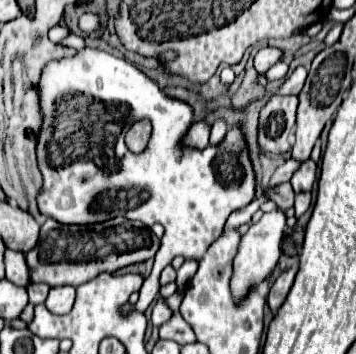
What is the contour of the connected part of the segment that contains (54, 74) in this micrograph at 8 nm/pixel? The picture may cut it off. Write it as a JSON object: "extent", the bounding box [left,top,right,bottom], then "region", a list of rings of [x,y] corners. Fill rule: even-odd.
{"extent":[38,48,256,270],"region":[[[84,48],[72,58],[52,60],[38,82],[40,104],[44,112],[42,136],[38,136],[38,166],[44,176],[44,188],[38,194],[38,208],[44,216],[52,216],[62,224],[94,224],[114,216],[139,221],[147,228],[159,223],[164,226],[162,246],[154,256],[154,268],[162,270],[174,256],[200,262],[204,252],[222,234],[226,218],[250,204],[256,196],[256,172],[250,150],[244,140],[242,124],[234,126],[220,144],[204,150],[184,146],[184,136],[192,126],[194,110],[188,102],[168,96],[158,82],[140,72],[132,62],[112,56],[96,48]],[[124,118],[144,118],[152,122],[152,138],[144,152],[134,154],[124,142],[128,124]]]}

